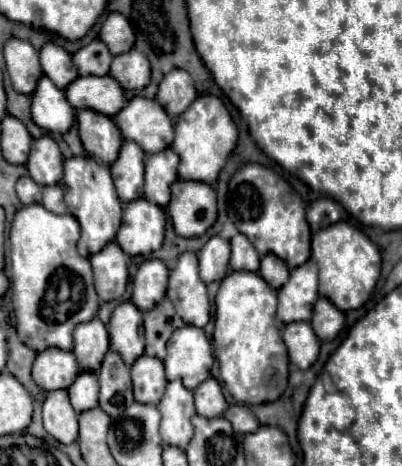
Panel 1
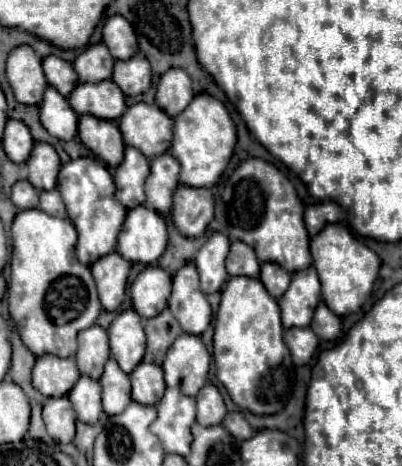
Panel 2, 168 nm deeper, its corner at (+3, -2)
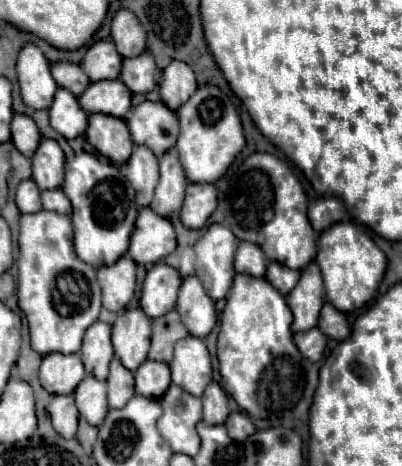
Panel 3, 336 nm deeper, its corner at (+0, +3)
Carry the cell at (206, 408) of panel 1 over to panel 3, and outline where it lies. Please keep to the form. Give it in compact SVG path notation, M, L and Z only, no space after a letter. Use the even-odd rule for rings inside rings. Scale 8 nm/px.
M210 383L202 395L204 403L204 423L206 425L222 425L230 413L228 397L218 383Z

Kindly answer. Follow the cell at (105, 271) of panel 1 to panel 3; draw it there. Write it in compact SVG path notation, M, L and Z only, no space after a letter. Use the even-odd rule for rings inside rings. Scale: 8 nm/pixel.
M124 255L114 265L98 269L102 305L108 311L122 311L136 289L136 263Z

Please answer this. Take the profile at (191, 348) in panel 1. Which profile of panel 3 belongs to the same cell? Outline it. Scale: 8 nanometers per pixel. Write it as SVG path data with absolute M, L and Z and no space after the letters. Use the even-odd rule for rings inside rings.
M184 337L174 347L174 359L170 363L172 383L180 385L194 397L202 397L206 385L212 381L210 353L200 337Z

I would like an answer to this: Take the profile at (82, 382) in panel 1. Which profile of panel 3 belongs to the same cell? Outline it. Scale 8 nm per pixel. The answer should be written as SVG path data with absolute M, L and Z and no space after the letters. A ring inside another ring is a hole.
M88 375L82 379L82 383L74 391L76 397L76 407L80 415L90 423L90 425L102 425L106 413L108 413L108 403L106 403L106 381L96 381L96 377Z

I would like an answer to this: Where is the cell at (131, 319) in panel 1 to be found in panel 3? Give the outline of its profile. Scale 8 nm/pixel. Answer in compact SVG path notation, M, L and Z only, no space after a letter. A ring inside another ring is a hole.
M140 307L124 309L112 325L112 345L116 357L130 371L136 371L148 357L150 319Z

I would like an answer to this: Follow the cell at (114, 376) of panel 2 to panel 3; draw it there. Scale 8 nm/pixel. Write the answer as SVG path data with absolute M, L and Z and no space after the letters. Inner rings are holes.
M118 357L110 363L108 375L108 405L110 409L122 409L134 395L134 375L128 371Z

